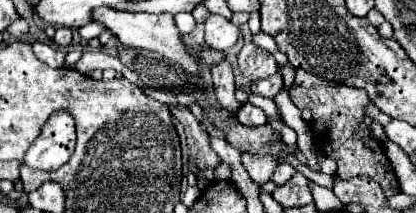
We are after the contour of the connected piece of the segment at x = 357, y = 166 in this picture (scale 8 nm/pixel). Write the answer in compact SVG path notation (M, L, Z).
M299 71L295 73L295 85L289 91L291 101L299 107L305 109L309 107L313 111L313 121L311 121L311 133L315 139L317 151L323 155L331 157L337 161L337 175L341 179L351 179L357 175L367 175L375 179L387 197L399 193L399 181L395 177L395 171L383 151L383 145L371 137L369 123L373 121L369 115L365 115L363 105L369 103L369 97L361 89L337 85L333 81L315 77L311 73Z

